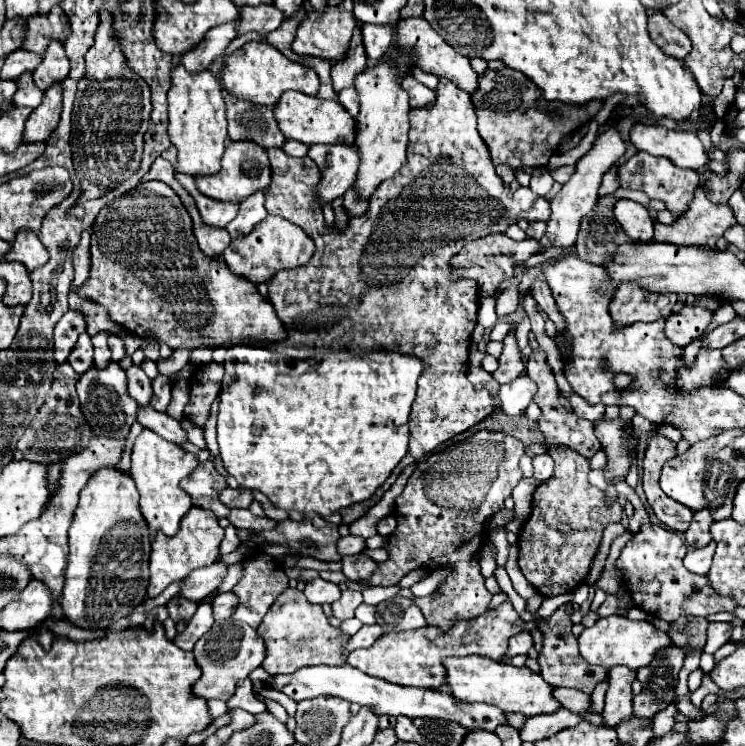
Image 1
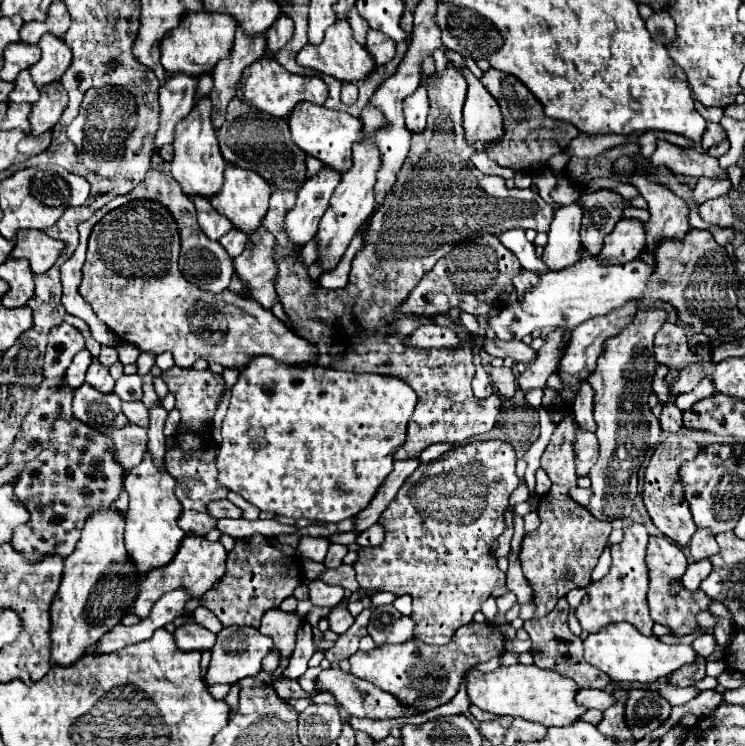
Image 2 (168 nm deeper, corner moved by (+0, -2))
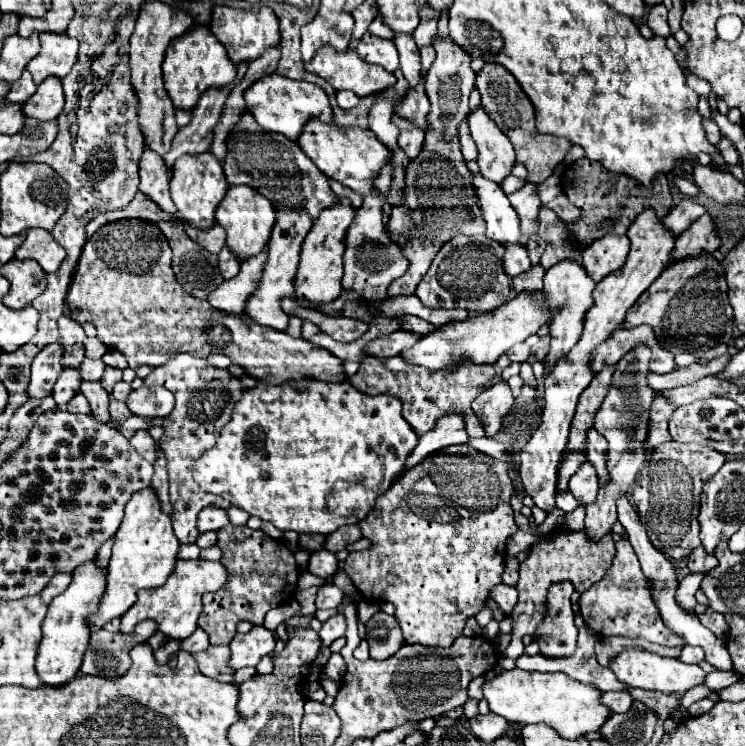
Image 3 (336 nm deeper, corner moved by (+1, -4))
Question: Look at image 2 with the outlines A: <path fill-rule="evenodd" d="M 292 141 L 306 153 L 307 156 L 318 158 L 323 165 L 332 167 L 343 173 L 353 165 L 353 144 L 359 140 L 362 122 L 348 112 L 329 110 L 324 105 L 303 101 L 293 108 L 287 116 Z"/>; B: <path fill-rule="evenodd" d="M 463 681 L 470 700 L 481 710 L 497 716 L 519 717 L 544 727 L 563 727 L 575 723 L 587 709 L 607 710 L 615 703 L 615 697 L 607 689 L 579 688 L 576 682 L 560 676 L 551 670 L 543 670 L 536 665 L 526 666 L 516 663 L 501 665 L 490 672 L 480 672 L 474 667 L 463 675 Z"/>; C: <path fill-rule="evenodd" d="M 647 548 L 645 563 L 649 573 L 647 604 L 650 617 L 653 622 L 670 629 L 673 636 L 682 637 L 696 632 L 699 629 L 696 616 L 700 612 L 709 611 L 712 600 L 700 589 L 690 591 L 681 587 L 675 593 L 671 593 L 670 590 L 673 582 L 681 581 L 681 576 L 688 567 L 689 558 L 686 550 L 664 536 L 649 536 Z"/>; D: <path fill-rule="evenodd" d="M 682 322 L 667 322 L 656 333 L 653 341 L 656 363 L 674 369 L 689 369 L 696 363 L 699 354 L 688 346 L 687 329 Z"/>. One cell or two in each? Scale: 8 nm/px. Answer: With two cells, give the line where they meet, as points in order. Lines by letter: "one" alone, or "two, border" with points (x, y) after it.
A: one
B: two, border (579, 688), (574, 694), (574, 700), (586, 709)
C: one
D: one

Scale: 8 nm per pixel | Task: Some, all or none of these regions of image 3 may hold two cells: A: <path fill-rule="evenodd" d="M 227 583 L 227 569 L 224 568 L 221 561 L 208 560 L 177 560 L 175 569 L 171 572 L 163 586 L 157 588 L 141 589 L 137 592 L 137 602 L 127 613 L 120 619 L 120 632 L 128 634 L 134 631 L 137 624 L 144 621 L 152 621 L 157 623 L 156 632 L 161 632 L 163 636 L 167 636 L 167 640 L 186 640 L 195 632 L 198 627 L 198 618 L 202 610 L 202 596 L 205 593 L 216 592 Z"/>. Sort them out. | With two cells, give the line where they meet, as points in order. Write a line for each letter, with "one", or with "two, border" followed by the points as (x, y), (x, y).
A: one

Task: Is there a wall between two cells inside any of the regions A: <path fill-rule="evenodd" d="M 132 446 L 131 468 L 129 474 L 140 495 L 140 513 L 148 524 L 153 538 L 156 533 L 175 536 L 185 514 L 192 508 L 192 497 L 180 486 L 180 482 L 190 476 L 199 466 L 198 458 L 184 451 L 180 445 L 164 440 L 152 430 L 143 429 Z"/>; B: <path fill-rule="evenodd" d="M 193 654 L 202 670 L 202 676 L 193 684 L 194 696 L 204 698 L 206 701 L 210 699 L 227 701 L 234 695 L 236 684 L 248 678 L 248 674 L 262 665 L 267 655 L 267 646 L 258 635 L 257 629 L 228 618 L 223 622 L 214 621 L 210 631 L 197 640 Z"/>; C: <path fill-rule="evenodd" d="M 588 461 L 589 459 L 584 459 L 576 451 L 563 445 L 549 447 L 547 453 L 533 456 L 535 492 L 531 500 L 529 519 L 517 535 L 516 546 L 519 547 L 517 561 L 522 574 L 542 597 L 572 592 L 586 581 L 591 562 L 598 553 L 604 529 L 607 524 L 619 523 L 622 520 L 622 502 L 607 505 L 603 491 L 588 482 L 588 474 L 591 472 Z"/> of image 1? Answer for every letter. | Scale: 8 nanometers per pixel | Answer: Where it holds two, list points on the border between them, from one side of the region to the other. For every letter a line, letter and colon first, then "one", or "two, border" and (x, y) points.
A: one
B: one
C: two, border (546, 453), (554, 462), (552, 475), (535, 487)

